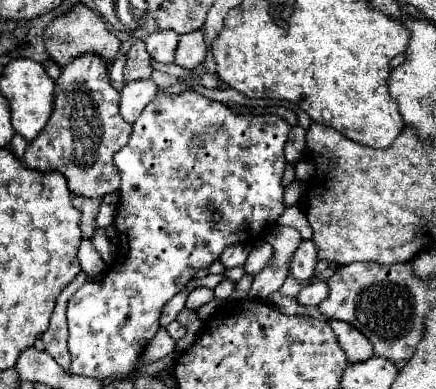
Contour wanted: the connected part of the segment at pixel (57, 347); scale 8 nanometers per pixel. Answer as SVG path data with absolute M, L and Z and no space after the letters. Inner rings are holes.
M81 272L57 298L57 306L53 310L51 316L51 324L47 328L47 332L41 336L41 340L45 342L45 350L55 358L55 362L69 372L71 366L71 358L67 352L67 322L65 322L65 308L67 308L67 300L71 298L73 292L77 292L77 288L87 282L87 276Z

